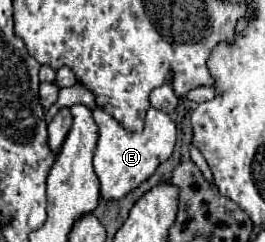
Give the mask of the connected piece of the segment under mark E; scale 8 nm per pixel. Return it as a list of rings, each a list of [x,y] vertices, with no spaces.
[[[96,108],[92,116],[100,128],[100,138],[94,154],[94,170],[100,180],[102,198],[116,200],[126,196],[138,184],[148,180],[156,172],[156,168],[172,156],[176,144],[176,124],[166,112],[148,108],[142,132],[128,132],[120,122],[114,120],[114,116],[106,114],[106,110],[102,108]]]

